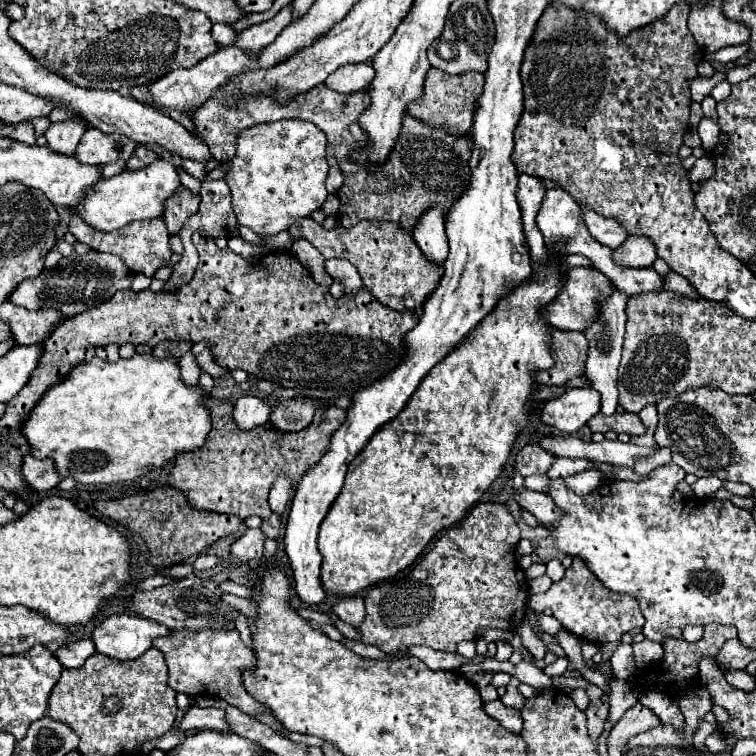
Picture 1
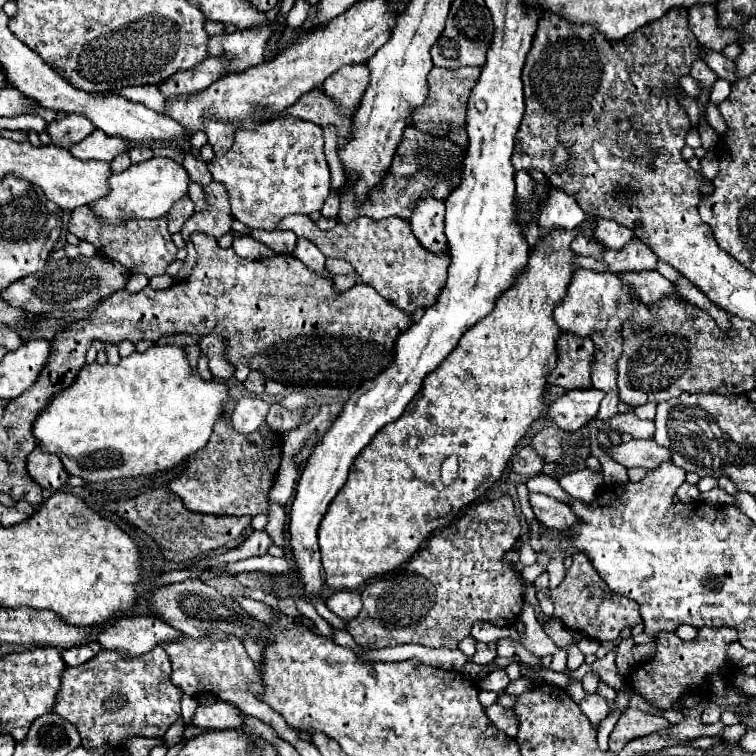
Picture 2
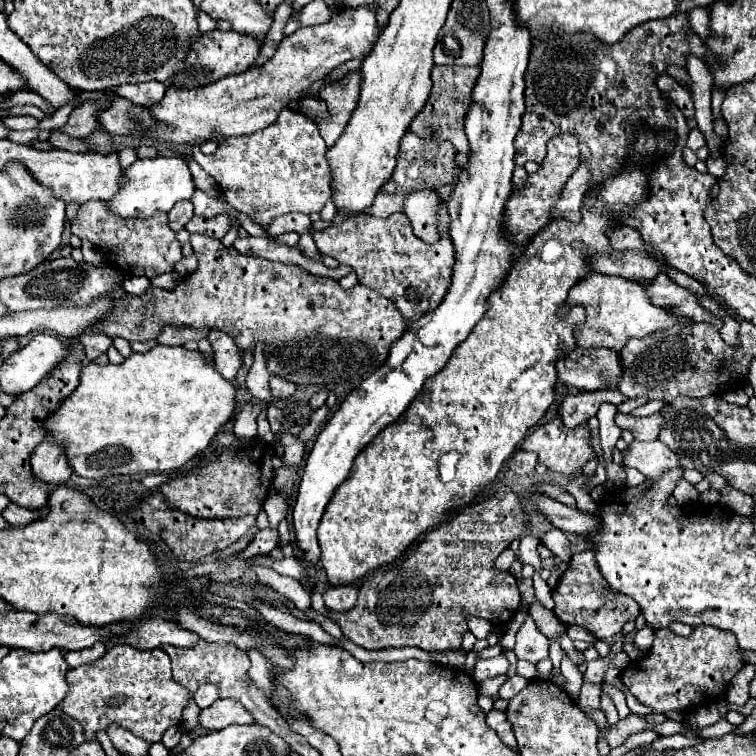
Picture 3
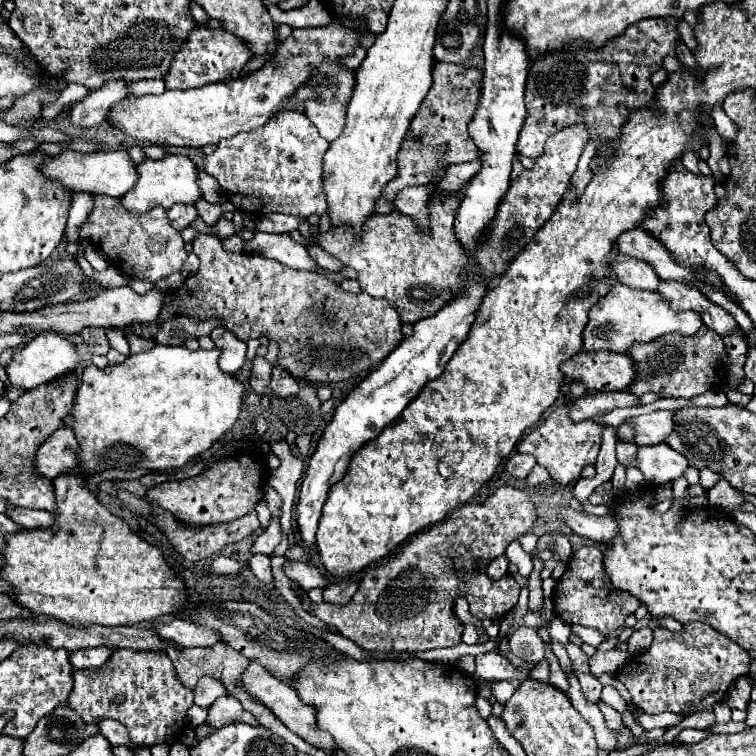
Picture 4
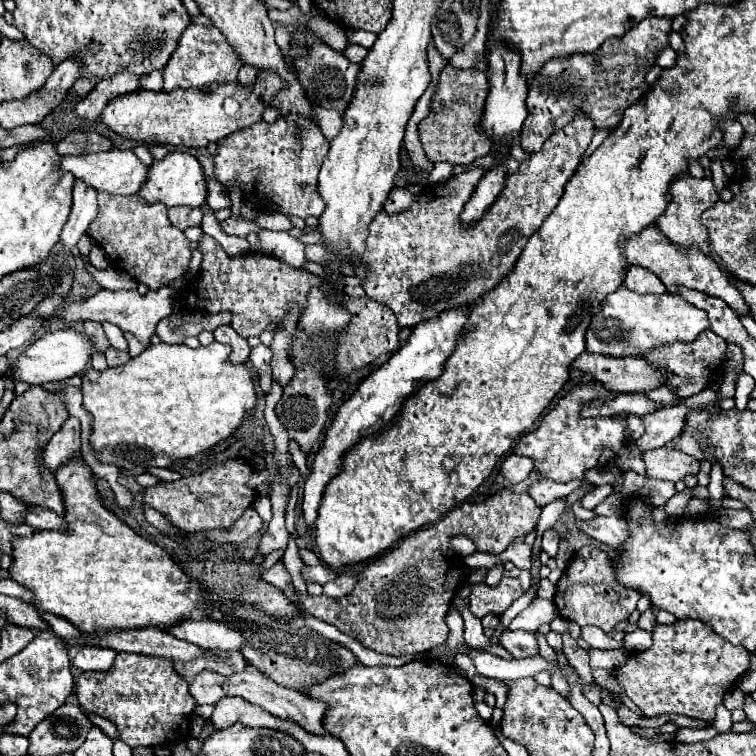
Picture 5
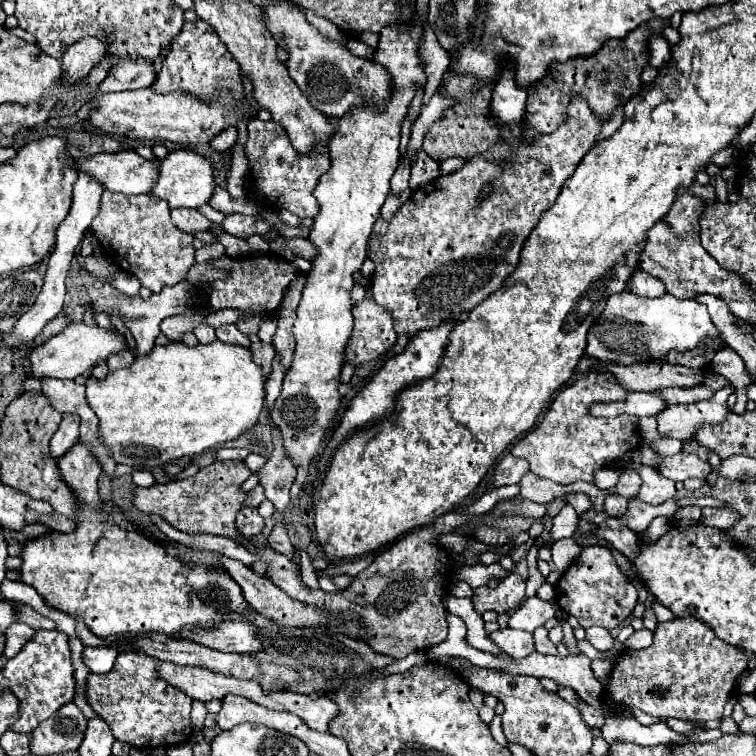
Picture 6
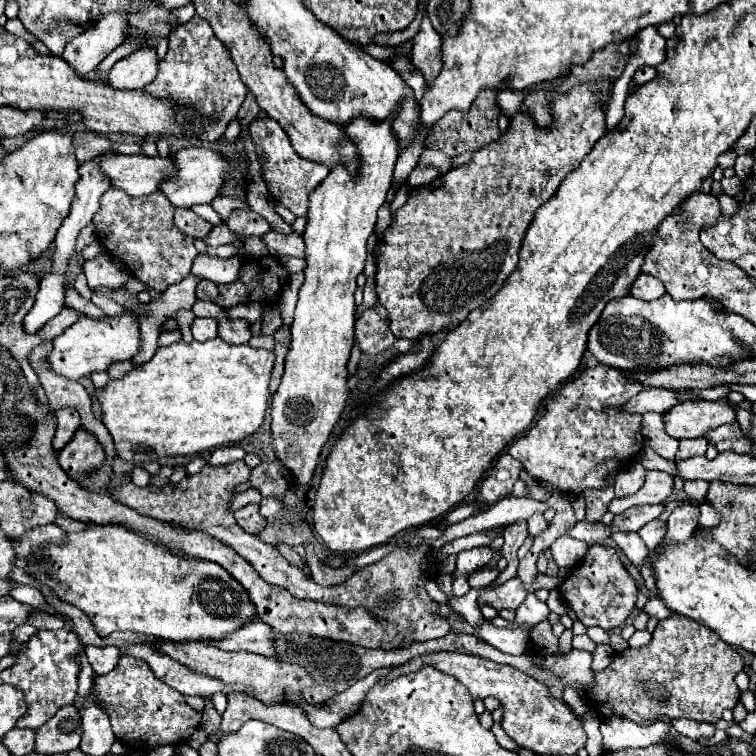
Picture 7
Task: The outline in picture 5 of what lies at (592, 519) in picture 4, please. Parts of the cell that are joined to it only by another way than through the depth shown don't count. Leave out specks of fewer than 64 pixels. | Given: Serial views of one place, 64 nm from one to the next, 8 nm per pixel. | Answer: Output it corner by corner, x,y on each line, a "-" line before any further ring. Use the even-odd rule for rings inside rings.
598,516
596,520
590,520
590,522
580,522
576,520
576,526
586,532
590,538
602,542
602,544
608,544
612,546
614,550
622,548
622,544
628,540
628,524
622,516
612,516
612,518
604,518
604,516

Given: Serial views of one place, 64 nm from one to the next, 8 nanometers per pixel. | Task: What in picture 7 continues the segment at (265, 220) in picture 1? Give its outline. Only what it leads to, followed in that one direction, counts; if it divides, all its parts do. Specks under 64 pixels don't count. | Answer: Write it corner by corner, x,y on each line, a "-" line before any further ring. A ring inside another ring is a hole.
256,118
250,122
250,134
254,144
258,144
264,152
264,180
268,184
270,194
288,206
288,210
296,216
304,216
308,210
310,192
328,176
328,166
304,160
290,146
286,132
272,118

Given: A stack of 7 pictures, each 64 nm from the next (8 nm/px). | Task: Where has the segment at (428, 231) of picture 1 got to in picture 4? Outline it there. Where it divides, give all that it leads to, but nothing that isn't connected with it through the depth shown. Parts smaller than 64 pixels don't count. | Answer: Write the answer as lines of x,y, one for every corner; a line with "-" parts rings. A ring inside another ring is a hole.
408,186
404,190
400,190
392,202
394,210
400,214
408,214
412,218
416,218
422,226
422,230
426,230
428,224
428,212
426,212
426,202
432,194
432,186

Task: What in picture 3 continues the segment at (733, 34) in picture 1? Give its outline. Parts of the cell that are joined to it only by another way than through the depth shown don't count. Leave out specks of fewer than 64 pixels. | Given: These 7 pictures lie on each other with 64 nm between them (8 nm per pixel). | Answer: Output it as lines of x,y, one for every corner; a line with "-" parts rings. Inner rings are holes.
696,8
690,12
690,26
700,36
708,36
708,8

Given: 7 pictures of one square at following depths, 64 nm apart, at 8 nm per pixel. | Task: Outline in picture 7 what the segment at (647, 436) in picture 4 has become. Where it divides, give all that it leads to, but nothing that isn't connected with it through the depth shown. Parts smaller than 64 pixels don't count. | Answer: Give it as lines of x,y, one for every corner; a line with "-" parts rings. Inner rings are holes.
726,398
718,402
684,402
664,414
666,432
672,438
702,438
722,424
736,422
736,412
726,406

